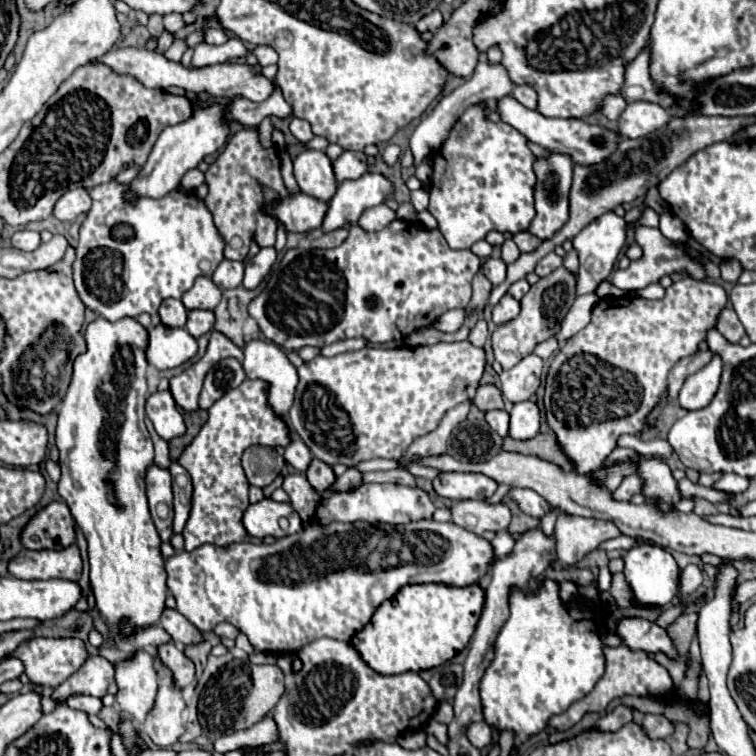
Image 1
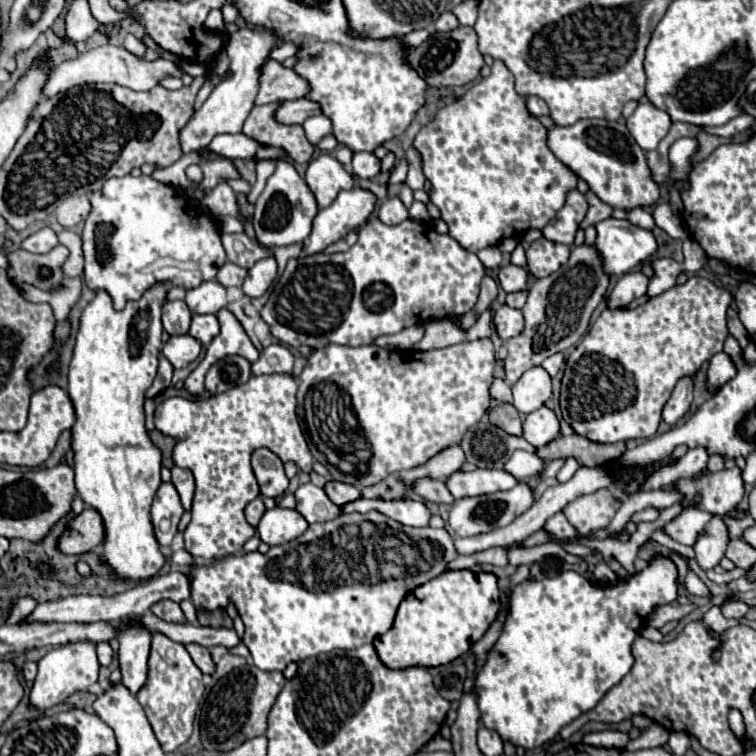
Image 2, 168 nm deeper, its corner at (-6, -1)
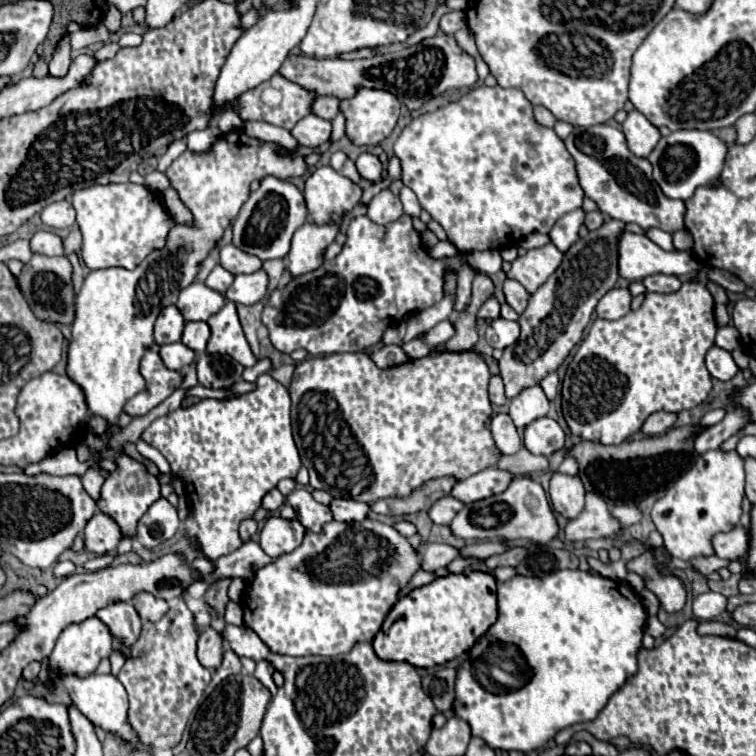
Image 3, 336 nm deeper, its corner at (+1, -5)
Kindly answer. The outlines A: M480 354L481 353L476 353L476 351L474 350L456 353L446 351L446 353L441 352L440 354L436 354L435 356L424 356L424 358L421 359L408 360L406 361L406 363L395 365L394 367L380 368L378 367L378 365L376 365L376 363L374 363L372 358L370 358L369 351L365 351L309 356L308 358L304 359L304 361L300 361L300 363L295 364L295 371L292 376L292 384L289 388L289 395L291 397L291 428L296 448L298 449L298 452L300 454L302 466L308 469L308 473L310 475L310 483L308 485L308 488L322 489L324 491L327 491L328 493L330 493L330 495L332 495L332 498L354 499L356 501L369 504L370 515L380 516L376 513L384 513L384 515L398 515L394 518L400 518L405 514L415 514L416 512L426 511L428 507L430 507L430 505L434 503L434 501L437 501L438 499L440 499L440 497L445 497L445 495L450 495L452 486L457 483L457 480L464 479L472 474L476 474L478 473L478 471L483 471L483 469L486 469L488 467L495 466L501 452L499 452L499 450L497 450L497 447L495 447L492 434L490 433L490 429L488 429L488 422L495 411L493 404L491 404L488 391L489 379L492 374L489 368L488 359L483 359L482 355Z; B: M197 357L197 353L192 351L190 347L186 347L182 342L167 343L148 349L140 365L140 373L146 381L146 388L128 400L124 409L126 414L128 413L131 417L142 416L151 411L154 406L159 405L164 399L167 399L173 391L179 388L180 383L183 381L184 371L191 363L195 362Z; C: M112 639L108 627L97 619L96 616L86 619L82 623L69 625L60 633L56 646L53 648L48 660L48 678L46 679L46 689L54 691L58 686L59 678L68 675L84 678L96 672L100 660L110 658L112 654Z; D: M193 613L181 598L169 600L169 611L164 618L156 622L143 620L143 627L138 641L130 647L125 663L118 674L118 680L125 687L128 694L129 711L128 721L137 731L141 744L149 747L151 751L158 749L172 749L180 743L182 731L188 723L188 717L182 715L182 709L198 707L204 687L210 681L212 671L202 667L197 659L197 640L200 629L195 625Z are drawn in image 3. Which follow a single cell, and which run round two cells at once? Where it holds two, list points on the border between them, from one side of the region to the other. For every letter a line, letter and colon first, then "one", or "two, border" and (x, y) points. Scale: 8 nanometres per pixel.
A: two, border (456, 480), (450, 475), (430, 478), (405, 496), (394, 495), (378, 498), (369, 504)
B: two, border (158, 347), (158, 354), (161, 360), (169, 368), (182, 373)
C: one
D: one

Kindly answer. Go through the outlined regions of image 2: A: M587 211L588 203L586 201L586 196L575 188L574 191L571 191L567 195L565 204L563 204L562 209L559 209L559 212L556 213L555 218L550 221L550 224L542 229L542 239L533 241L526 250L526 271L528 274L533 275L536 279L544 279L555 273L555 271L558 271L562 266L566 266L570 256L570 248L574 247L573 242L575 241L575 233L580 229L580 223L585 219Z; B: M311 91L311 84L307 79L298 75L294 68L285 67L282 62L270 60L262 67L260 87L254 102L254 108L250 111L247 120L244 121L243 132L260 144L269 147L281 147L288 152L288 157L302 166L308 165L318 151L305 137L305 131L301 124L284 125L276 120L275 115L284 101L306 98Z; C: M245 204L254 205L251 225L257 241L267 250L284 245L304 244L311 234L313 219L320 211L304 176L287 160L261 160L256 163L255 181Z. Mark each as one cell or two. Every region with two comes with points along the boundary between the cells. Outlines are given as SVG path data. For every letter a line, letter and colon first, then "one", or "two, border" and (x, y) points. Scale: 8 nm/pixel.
A: two, border (543, 237), (557, 242), (570, 247)
B: two, border (284, 100), (278, 99), (254, 106)
C: two, border (276, 161), (274, 169), (266, 179), (264, 187), (254, 204)

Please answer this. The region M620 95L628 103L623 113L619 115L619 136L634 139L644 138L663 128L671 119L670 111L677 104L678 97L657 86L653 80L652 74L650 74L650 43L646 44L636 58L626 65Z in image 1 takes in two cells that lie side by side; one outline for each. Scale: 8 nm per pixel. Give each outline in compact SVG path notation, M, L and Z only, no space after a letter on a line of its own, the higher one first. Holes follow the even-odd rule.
M650 43L646 44L636 58L626 65L620 95L628 103L654 102L668 111L677 104L678 97L657 86L650 74Z
M654 102L627 103L625 110L619 115L618 133L626 138L644 138L663 128L671 117L670 111Z

